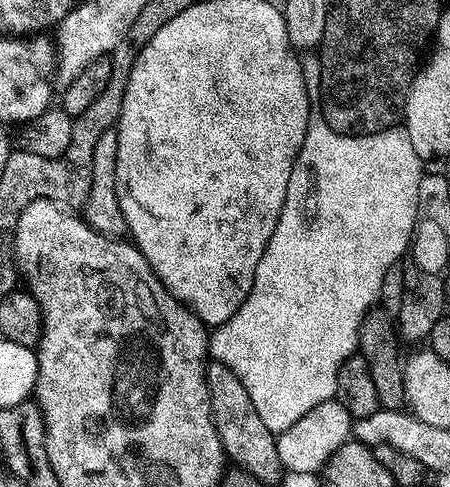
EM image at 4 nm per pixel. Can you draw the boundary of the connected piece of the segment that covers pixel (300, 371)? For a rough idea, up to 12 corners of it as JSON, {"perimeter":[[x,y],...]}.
{"perimeter":[[313,108],[247,299],[212,330],[275,435],[336,398],[409,252],[404,127]]}

